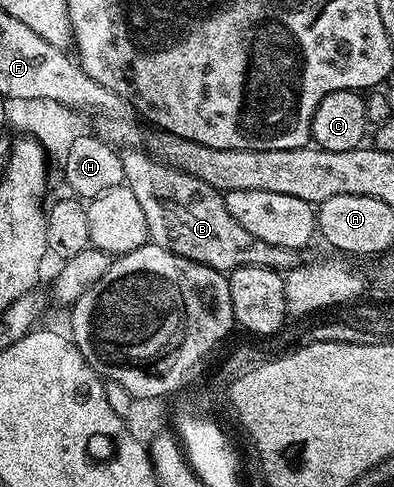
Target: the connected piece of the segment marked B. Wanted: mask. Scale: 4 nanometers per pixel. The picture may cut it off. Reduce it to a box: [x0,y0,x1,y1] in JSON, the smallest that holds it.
[120,147,301,273]

